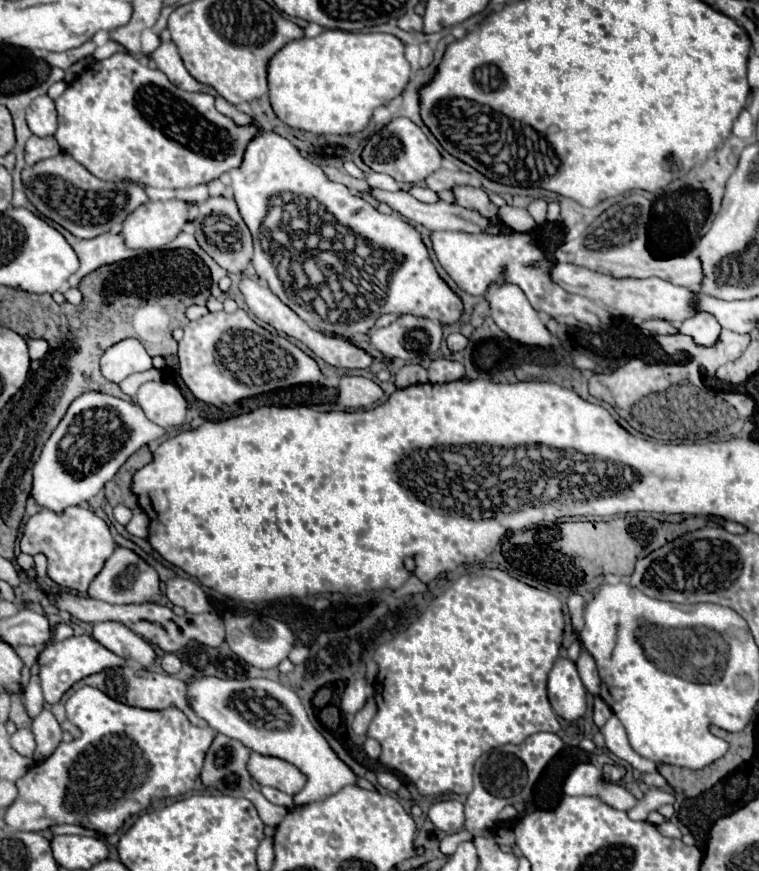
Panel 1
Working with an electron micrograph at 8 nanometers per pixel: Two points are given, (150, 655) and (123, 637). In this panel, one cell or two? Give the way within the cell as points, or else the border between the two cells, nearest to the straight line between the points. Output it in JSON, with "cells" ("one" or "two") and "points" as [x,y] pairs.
{"cells":"one","points":[[137,645]]}

